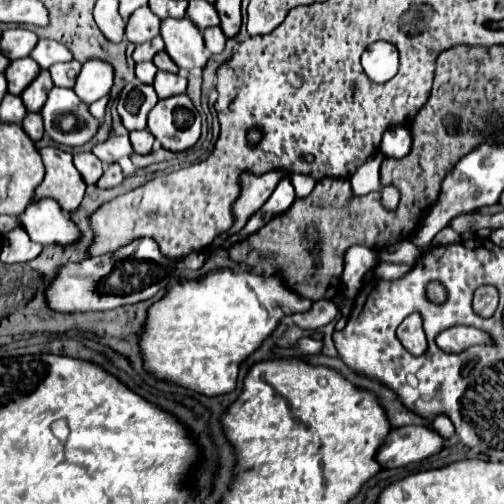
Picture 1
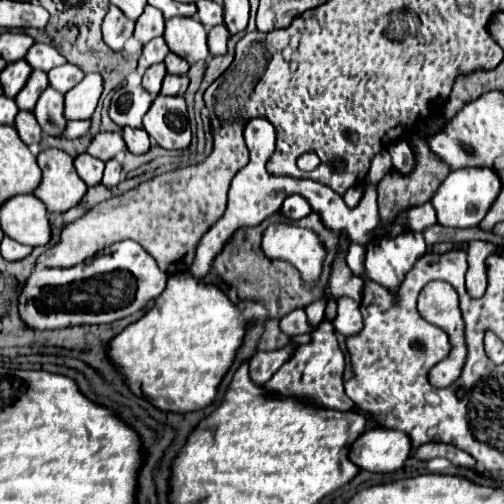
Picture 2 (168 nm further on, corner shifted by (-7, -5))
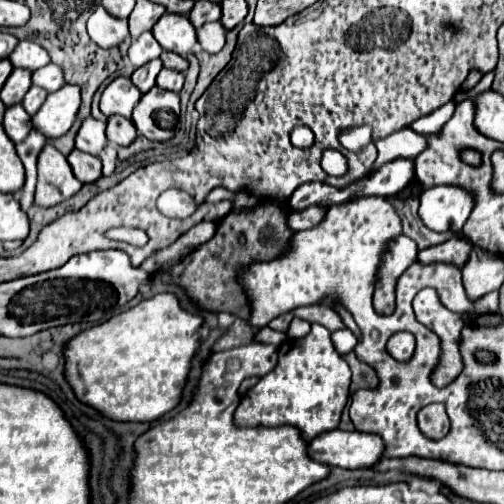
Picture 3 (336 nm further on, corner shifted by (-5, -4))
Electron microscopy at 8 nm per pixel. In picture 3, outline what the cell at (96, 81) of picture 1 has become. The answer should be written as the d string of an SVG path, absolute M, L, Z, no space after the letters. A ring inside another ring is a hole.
M66 84L60 90L48 94L44 106L32 116L32 126L48 140L60 138L70 130L78 108L80 108L80 88Z

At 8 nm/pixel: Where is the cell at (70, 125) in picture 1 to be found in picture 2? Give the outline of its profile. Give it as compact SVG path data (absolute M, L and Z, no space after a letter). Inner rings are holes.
M48 87L38 99L34 115L46 135L62 137L62 133L68 125L68 119L64 117L64 95L60 95L56 89Z

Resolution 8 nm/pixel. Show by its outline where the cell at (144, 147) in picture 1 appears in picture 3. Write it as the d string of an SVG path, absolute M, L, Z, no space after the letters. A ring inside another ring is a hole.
M110 116L106 136L110 142L116 142L118 146L130 146L134 138L138 136L132 120L126 120L124 116Z

